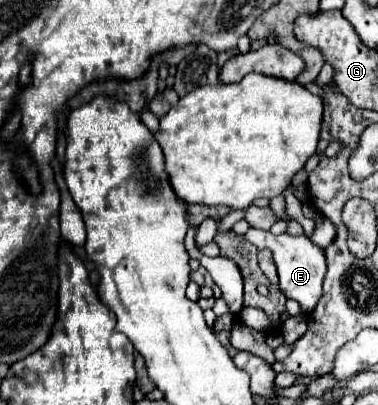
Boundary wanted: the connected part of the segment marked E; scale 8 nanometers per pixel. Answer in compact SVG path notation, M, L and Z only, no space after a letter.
M249 229L245 233L245 239L257 247L267 247L273 253L275 265L277 265L277 273L279 273L279 287L283 291L283 295L287 299L293 299L301 305L303 313L311 313L311 309L317 305L319 297L321 297L321 283L327 271L327 263L323 257L323 249L317 247L315 243L311 243L309 237L301 235L301 237L293 237L293 235L273 235L273 233L265 233L265 231L257 231L257 229Z

